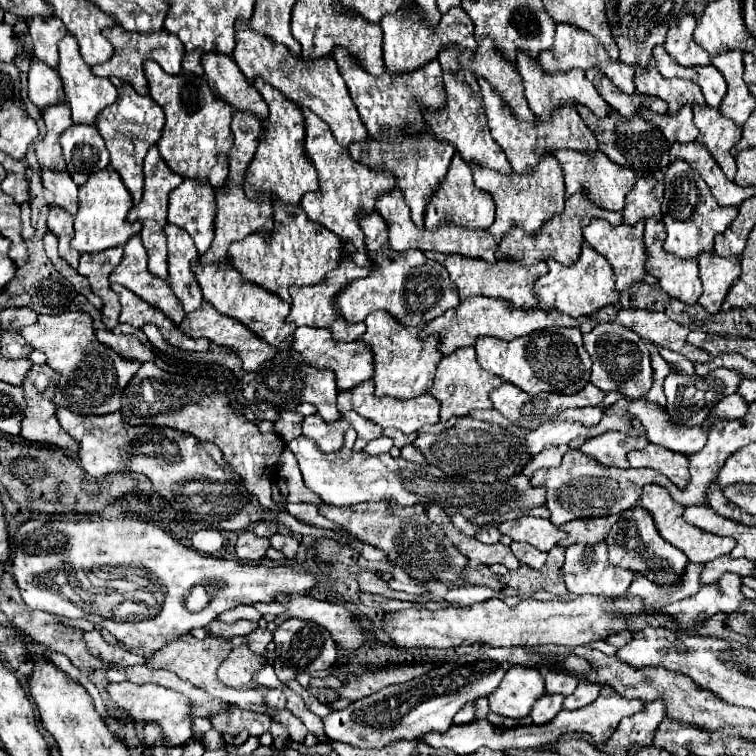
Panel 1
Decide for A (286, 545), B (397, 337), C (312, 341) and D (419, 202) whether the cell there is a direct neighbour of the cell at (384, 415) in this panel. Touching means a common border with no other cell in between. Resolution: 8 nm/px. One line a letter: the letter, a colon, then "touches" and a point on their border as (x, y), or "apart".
A: apart
B: touches (393, 396)
C: touches (354, 385)
D: apart

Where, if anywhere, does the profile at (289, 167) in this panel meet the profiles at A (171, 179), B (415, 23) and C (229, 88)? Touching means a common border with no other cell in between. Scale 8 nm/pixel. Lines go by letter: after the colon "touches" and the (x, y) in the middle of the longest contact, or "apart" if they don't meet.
A: apart
B: apart
C: touches (263, 99)

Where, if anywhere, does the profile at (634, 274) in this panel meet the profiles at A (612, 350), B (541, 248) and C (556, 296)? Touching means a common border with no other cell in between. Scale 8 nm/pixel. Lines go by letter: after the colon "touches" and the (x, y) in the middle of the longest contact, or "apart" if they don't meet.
A: apart
B: touches (600, 218)
C: touches (607, 261)

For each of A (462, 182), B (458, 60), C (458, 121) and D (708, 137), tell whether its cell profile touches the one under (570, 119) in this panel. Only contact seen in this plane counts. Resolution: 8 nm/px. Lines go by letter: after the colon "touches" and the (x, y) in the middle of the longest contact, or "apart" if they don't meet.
A: apart
B: touches (502, 99)
C: touches (487, 124)
D: apart

